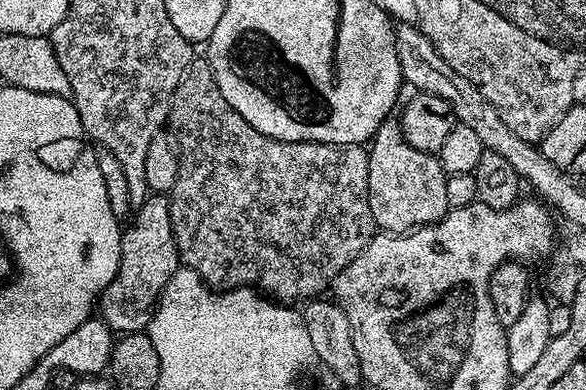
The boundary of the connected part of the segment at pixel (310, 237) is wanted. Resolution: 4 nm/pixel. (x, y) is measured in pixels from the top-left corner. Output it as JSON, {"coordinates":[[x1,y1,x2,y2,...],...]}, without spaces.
{"coordinates":[[196,56,194,61,185,67,185,75,181,75,181,83,171,96,171,106,167,116,166,128,171,129,170,136,179,155,179,170,177,171,177,183,171,188,169,200,169,215,173,227,173,239,179,252,180,262,186,268,197,271,197,275,208,287,216,291,228,289,246,289,254,287,272,298,283,303,295,303,291,301,306,302,308,299,318,298,332,288,335,277,365,251,365,247,377,232,377,226,373,219,373,211,369,211,369,159,367,149,363,145,330,145,320,141,282,141,273,139,269,135,261,135,257,127,245,123,233,107,221,95,221,91,215,82,215,76,211,70,211,64,206,56]]}

